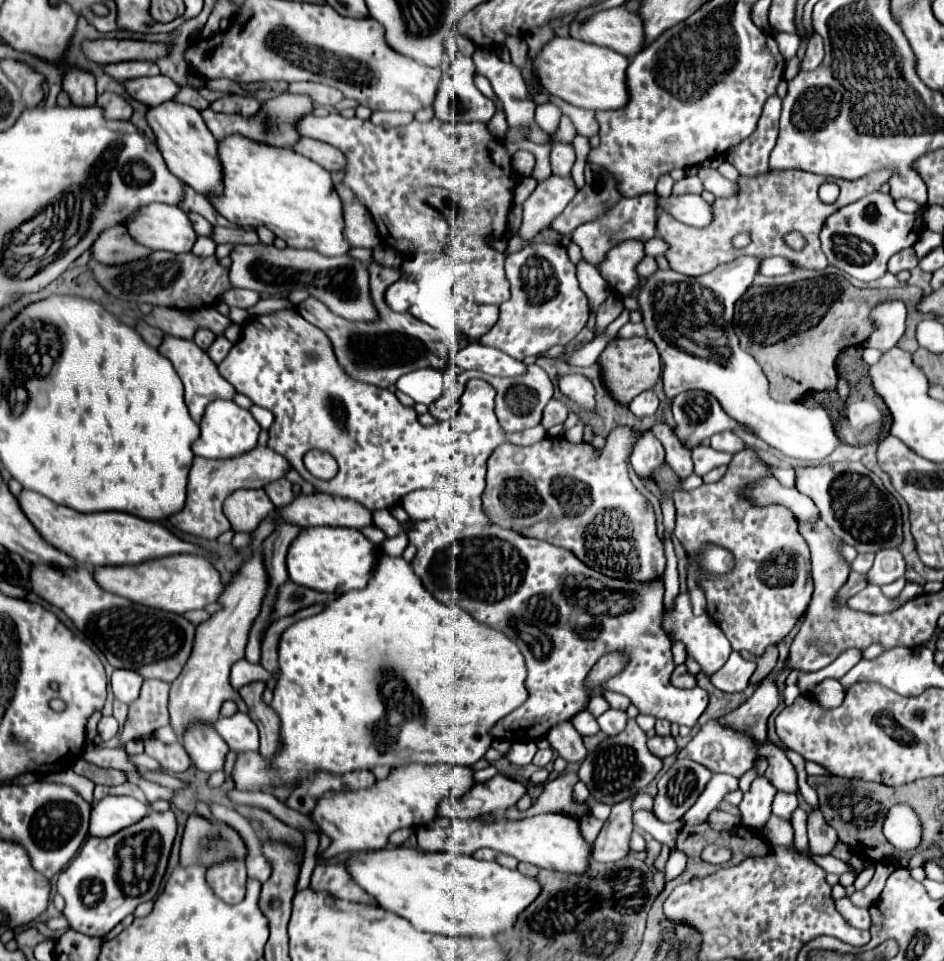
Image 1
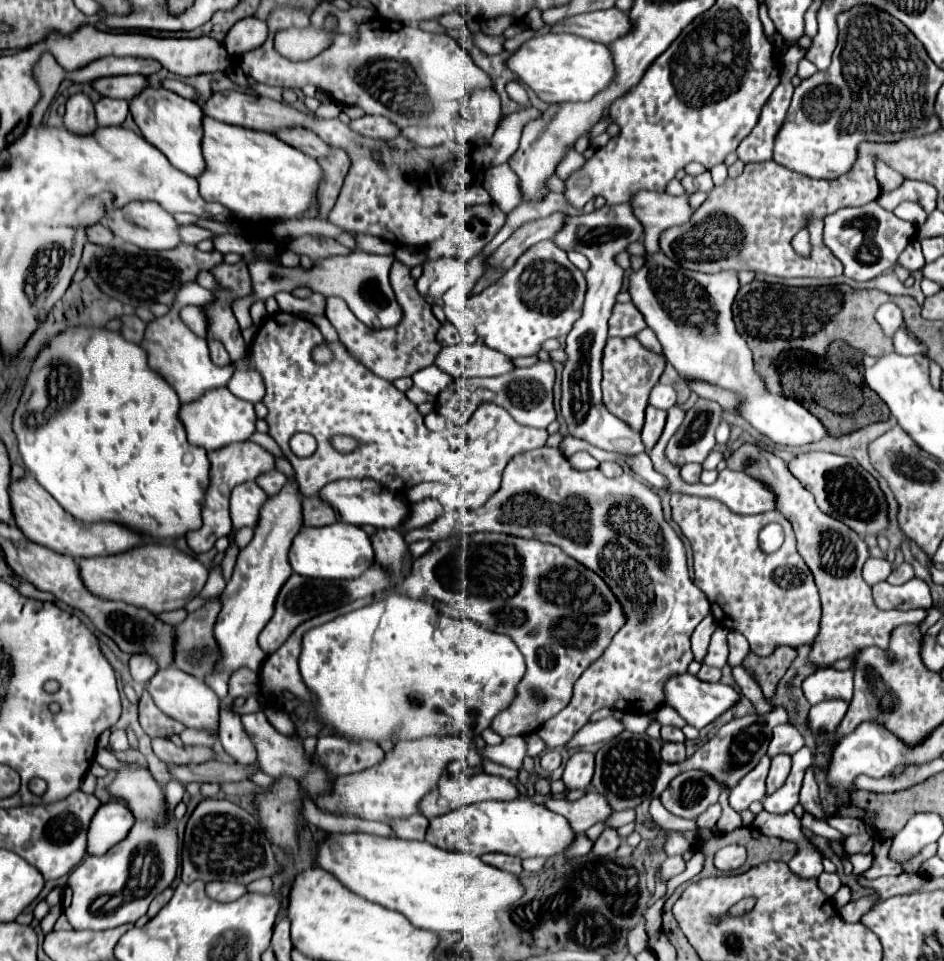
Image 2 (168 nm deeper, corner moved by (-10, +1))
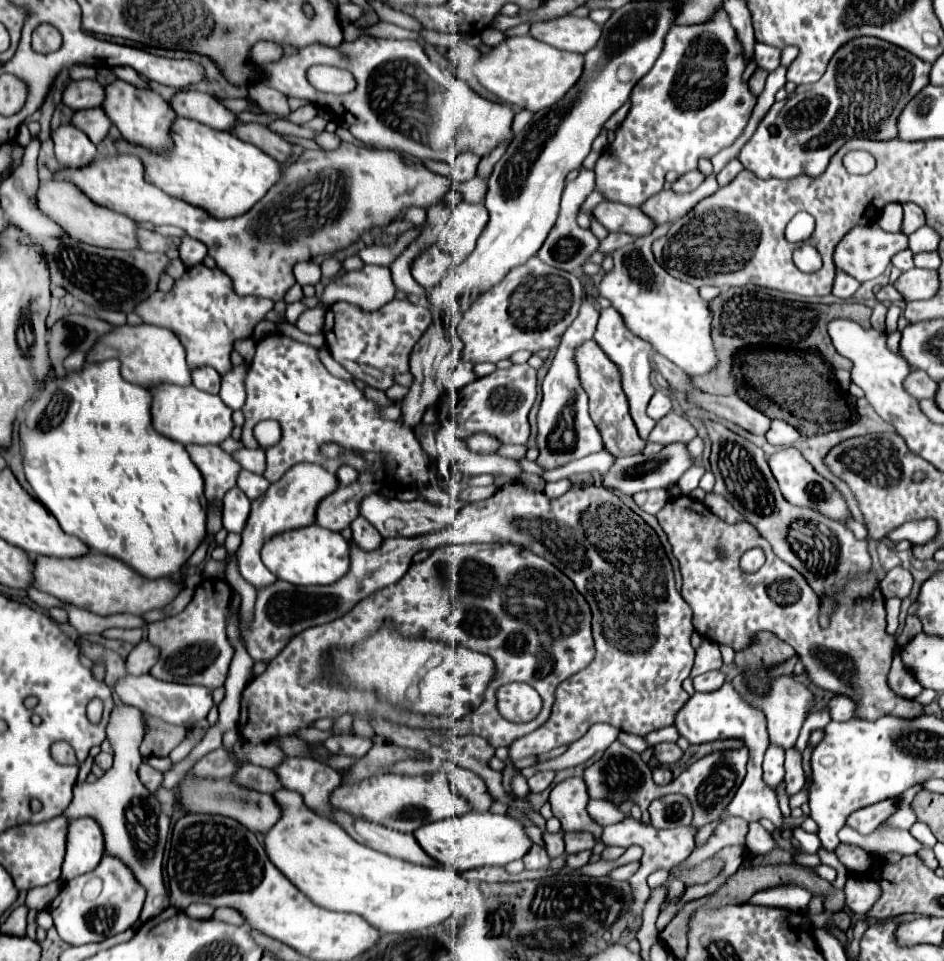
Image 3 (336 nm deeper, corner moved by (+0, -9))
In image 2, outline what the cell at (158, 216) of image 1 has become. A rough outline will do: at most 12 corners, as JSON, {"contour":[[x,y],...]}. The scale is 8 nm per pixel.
{"contour":[[158,203],[116,207],[104,221],[116,239],[140,249],[172,249],[178,223]]}

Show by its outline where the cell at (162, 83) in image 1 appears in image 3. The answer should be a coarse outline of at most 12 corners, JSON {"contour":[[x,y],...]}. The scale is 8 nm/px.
{"contour":[[96,79],[72,81],[62,101],[78,109],[102,107],[104,87]]}

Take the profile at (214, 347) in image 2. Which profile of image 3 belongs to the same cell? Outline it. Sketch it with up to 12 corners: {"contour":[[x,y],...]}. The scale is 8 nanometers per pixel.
{"contour":[[212,367],[192,371],[194,387],[220,391],[220,373]]}

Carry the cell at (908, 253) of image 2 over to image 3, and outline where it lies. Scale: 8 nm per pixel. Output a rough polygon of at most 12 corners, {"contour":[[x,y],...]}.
{"contour":[[900,251],[892,265],[900,271],[912,269],[912,251]]}

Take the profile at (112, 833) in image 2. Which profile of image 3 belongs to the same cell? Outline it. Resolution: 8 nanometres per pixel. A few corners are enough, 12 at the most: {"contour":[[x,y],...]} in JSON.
{"contour":[[72,819],[62,879],[98,867],[104,833],[94,819]]}

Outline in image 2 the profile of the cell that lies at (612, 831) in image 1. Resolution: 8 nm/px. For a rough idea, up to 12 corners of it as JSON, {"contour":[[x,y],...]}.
{"contour":[[604,829],[594,841],[592,853],[610,855],[620,845],[614,829]]}

